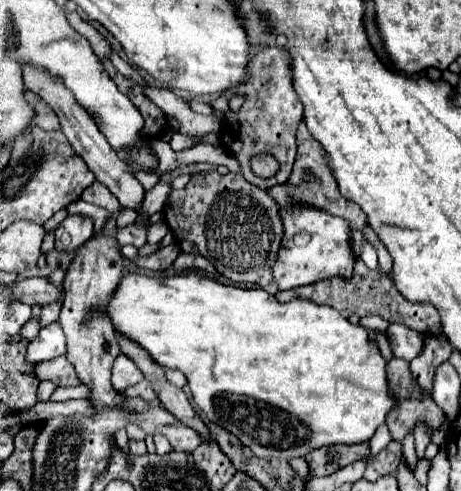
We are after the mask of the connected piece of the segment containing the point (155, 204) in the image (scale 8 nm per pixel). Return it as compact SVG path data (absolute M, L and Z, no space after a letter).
M156 183L154 189L146 191L146 197L144 197L142 209L140 209L140 213L138 213L134 225L136 225L136 227L144 227L144 221L142 221L144 217L162 211L164 201L168 199L168 193L170 193L170 185L168 185L168 183Z

